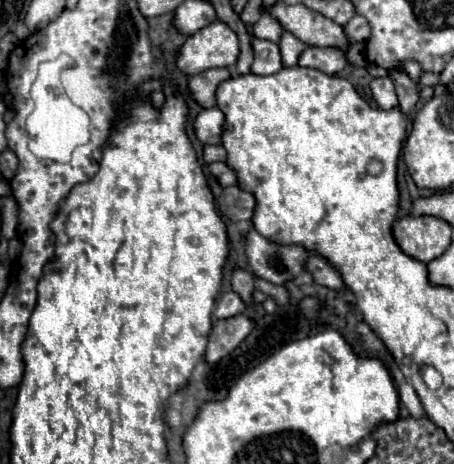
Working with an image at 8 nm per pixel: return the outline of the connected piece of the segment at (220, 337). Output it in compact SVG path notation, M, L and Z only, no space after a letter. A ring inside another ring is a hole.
M244 314L226 320L216 320L208 336L206 362L216 364L220 358L230 354L250 334L250 330L252 330L252 320Z

